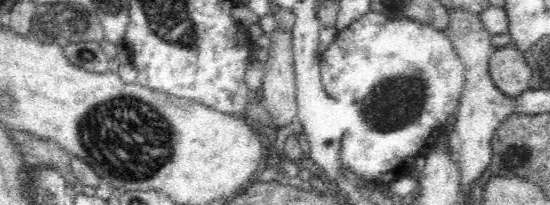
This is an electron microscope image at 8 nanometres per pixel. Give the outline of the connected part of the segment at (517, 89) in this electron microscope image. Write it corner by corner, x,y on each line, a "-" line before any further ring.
512,43
494,50
490,55
488,68
493,83
507,97
517,97
530,88
532,69
524,53

